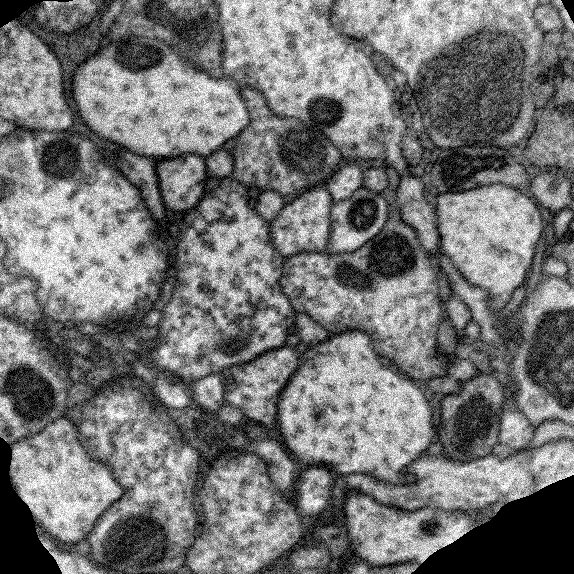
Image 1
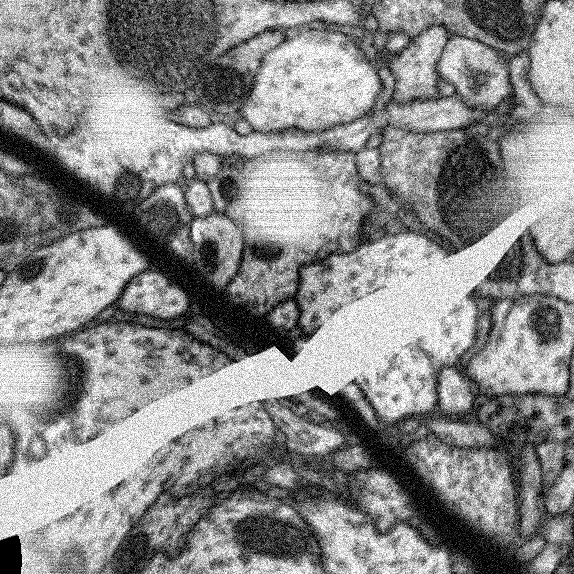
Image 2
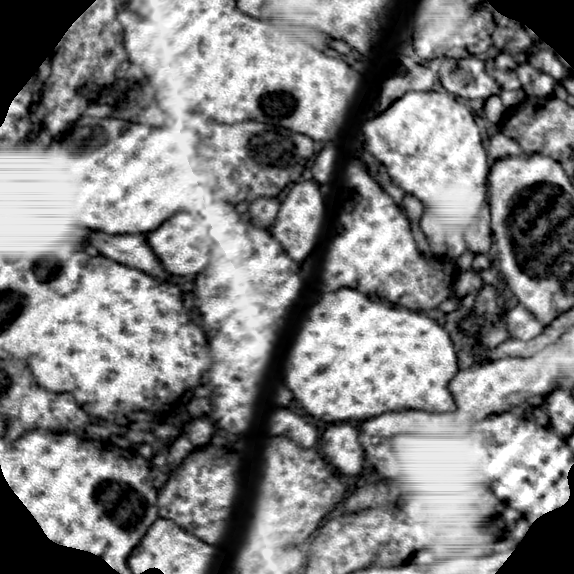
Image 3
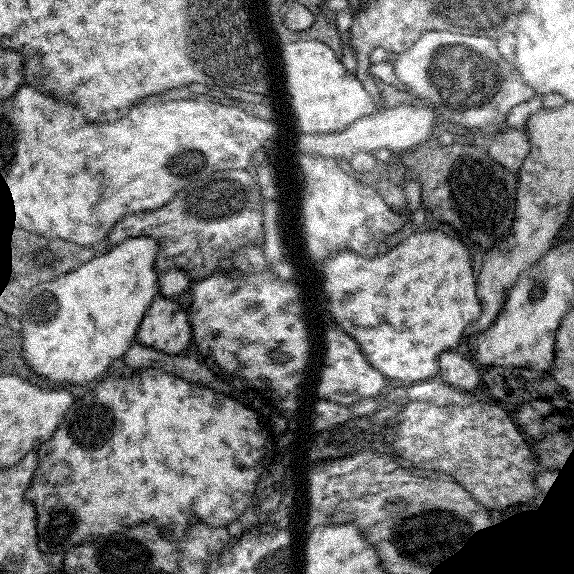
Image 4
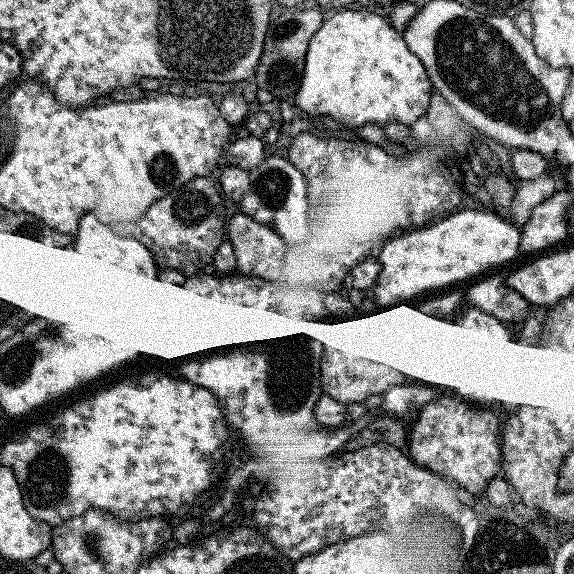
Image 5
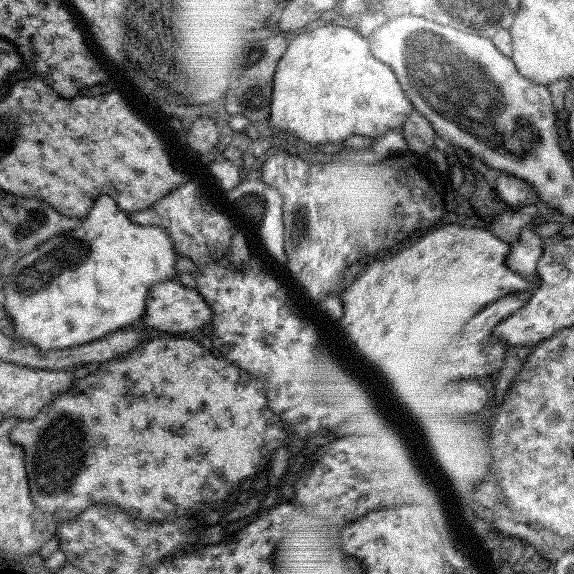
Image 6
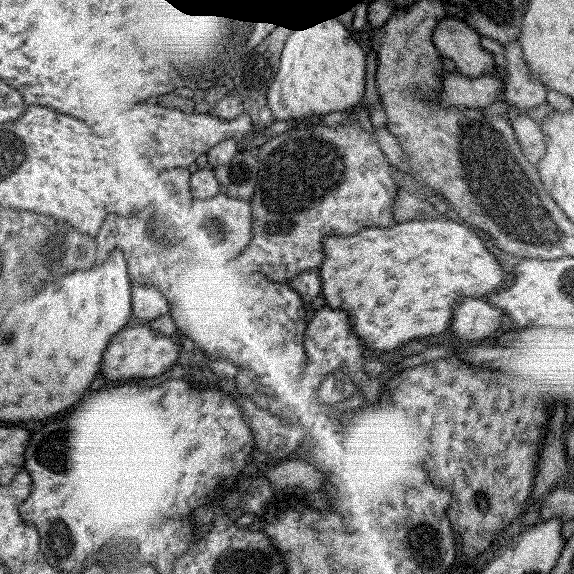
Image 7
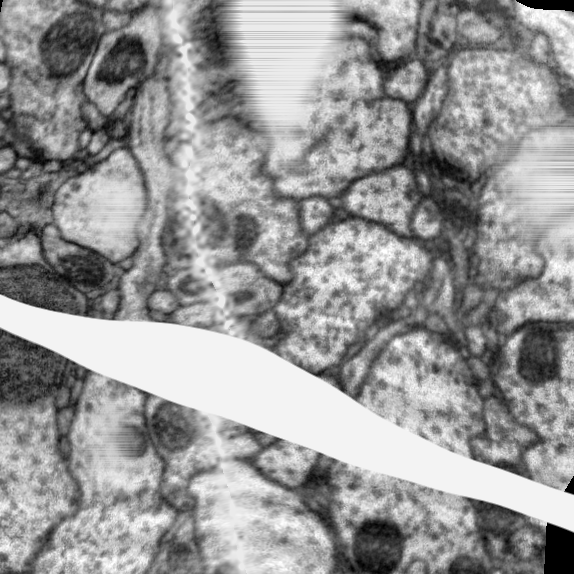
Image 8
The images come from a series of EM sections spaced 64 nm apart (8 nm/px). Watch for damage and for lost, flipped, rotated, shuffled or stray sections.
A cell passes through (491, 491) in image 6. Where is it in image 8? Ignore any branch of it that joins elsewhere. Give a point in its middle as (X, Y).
(539, 50)

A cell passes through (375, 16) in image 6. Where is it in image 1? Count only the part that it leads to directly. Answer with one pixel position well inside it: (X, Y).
(557, 267)

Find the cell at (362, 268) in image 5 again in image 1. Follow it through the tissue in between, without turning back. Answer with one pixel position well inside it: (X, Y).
(308, 331)

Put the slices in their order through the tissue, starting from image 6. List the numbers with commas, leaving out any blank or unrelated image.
6, 5, 3, 1, 4, 8, 2, 7

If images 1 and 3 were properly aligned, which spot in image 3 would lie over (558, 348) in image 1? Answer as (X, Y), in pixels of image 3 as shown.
(543, 231)

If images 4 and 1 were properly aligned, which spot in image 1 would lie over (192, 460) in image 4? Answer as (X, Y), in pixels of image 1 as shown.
(84, 256)

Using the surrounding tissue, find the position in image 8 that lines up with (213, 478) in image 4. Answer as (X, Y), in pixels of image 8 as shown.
(442, 395)

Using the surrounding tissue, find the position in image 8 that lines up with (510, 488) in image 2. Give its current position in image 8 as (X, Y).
(489, 48)

